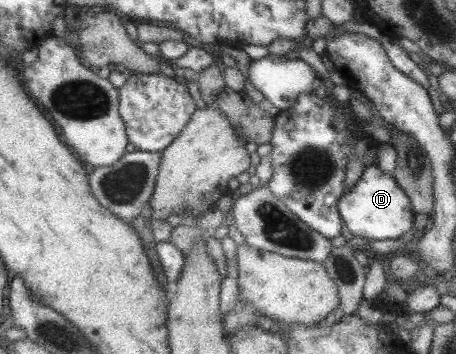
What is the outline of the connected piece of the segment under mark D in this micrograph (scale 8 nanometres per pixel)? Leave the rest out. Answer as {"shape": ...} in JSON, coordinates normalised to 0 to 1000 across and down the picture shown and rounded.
{"shape":[[[822,463],[796,475],[787,506],[768,531],[754,528],[752,545],[739,562],[737,588],[768,658],[805,678],[875,672],[882,658],[897,653],[912,607],[893,551],[862,506],[862,492],[840,489]]]}

